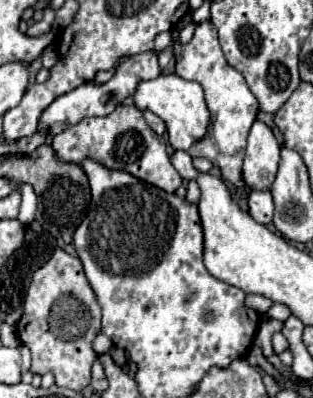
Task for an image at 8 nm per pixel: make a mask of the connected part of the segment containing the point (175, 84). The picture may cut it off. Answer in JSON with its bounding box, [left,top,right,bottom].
[133,74,211,150]

